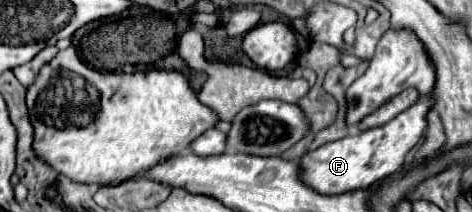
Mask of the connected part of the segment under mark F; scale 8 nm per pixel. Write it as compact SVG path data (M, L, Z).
M419 96L417 104L395 116L391 122L365 130L365 132L355 132L343 140L331 142L323 148L317 148L315 152L309 152L301 158L303 172L309 172L303 176L307 184L311 184L315 190L323 194L335 194L335 192L349 192L355 188L367 188L375 180L381 180L395 170L399 170L405 162L405 156L411 152L413 146L417 146L427 132L427 114L433 108L431 106L433 98L431 96Z

